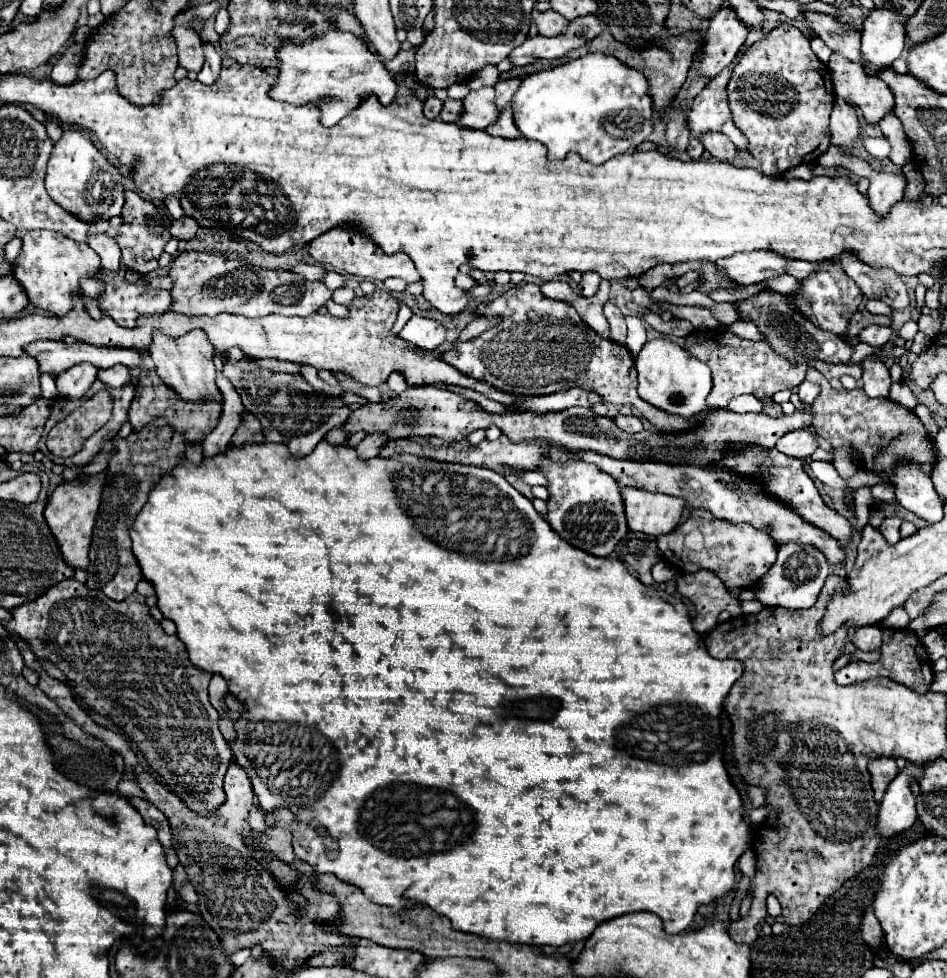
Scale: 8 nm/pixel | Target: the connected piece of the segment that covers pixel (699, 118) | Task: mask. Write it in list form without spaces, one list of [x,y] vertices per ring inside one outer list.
[[[726,67],[718,77],[710,79],[706,83],[706,87],[694,99],[692,109],[686,113],[688,127],[696,139],[700,139],[702,133],[708,133],[708,131],[726,133],[730,137],[730,141],[740,151],[746,151],[746,137],[734,125],[732,115],[730,115],[730,107],[728,107],[726,85],[728,85],[730,77],[732,77],[732,69]]]

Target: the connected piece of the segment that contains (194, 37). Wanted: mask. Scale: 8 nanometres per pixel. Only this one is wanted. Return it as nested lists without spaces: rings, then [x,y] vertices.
[[[176,25],[174,27],[174,39],[178,45],[178,57],[180,57],[180,67],[186,71],[200,71],[204,65],[204,51],[202,51],[202,39],[198,33],[194,33],[188,27]]]

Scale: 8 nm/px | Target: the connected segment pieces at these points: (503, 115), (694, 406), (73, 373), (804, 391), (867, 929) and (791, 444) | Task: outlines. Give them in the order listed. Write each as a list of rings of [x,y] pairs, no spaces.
[[[506,107],[506,109],[500,111],[498,121],[492,123],[492,125],[486,129],[486,133],[488,133],[488,135],[494,135],[494,137],[506,137],[506,139],[518,139],[518,137],[522,137],[522,133],[518,133],[518,127],[514,125],[510,107]]]
[[[660,337],[648,341],[636,357],[636,369],[638,369],[638,395],[656,409],[680,417],[704,415],[710,411],[706,403],[706,397],[712,389],[710,367],[698,361],[696,357],[690,357],[690,353],[686,353],[680,345],[672,343],[670,339]]]
[[[80,363],[74,365],[66,371],[66,375],[56,379],[58,385],[58,393],[70,401],[78,401],[84,397],[84,393],[90,389],[90,385],[96,381],[98,375],[98,367],[96,365],[88,365],[88,363]]]
[[[804,381],[804,383],[798,387],[798,397],[800,397],[800,401],[814,401],[818,395],[820,395],[820,385],[816,385],[816,383]]]
[[[864,909],[860,931],[862,931],[862,941],[866,941],[868,947],[872,947],[874,951],[884,949],[884,935],[882,935],[882,929],[880,929],[878,919],[874,917],[872,909]]]
[[[794,431],[794,433],[788,433],[786,437],[782,437],[778,441],[776,449],[790,457],[806,459],[808,455],[812,455],[818,449],[818,441],[816,441],[814,433],[810,433],[810,431]]]

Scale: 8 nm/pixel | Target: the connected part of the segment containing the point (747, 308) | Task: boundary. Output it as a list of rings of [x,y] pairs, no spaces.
[[[764,291],[756,297],[750,297],[746,301],[734,303],[740,311],[740,315],[750,317],[756,327],[766,335],[766,343],[782,357],[786,357],[788,361],[796,361],[796,363],[808,363],[814,359],[820,359],[824,363],[846,363],[852,357],[852,347],[842,341],[842,337],[834,337],[834,333],[826,333],[814,325],[810,325],[810,321],[806,321],[806,317],[802,317],[800,313],[794,313],[794,309],[790,309],[790,301],[780,295],[780,293],[772,293],[772,291]]]

